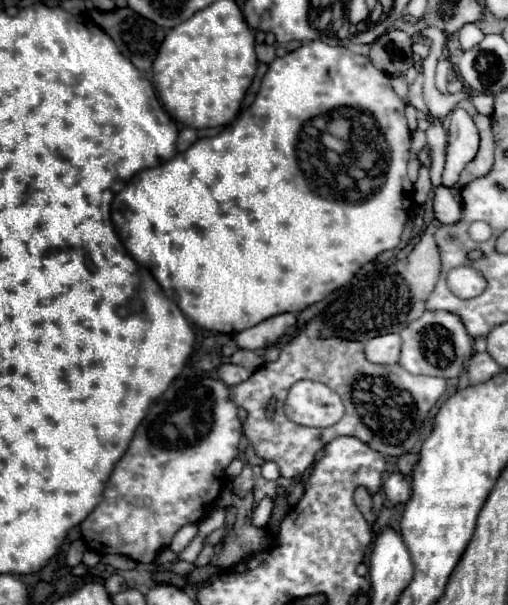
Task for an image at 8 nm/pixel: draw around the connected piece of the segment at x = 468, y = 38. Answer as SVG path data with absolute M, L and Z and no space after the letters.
M476 25L462 27L462 31L458 35L460 35L462 49L472 49L472 47L476 47L476 43L480 43L480 39L484 39L484 33Z

